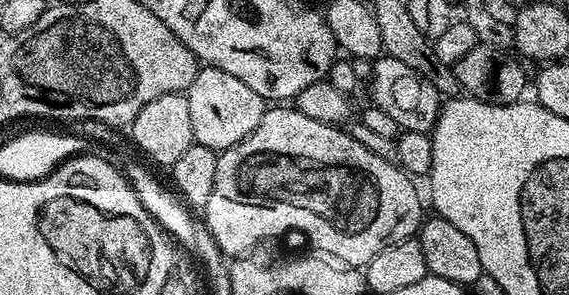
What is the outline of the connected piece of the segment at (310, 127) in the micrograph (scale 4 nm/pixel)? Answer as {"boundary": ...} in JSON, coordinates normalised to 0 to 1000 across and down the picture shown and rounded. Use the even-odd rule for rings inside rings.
{"boundary":[[[520,366],[467,369],[462,407],[420,488],[387,512],[378,569],[378,637],[357,705],[359,776],[366,780],[383,851],[397,878],[417,881],[471,807],[506,780],[538,793],[566,864],[615,908],[640,908],[673,841],[738,783],[743,749],[740,671],[726,634],[728,607],[698,549],[682,549],[638,502],[605,437],[561,407],[541,403]]]}

